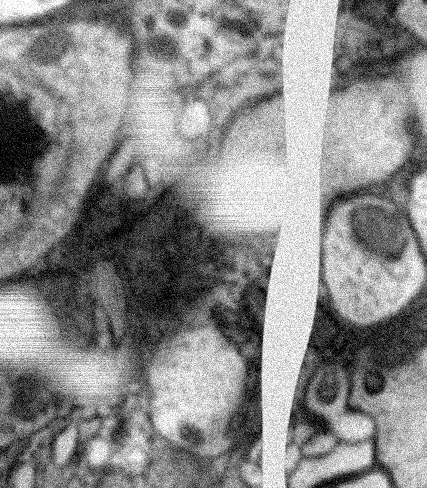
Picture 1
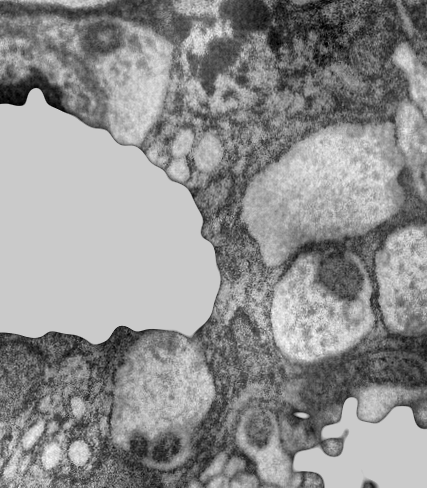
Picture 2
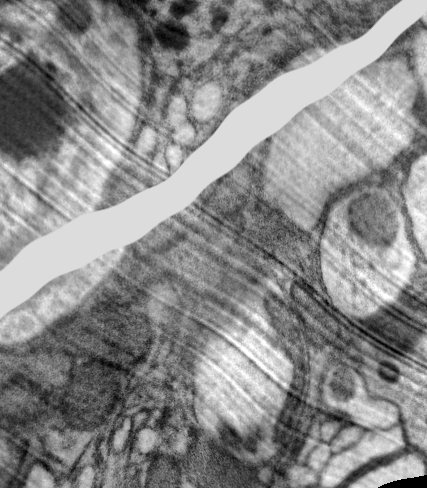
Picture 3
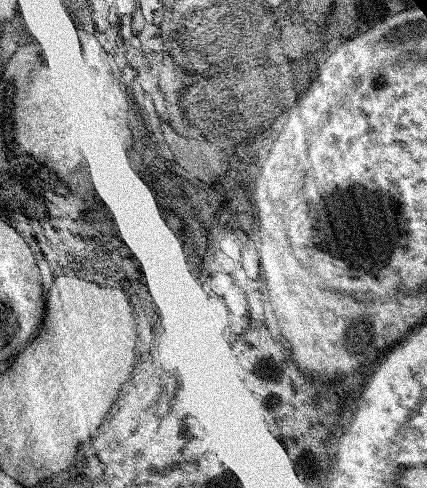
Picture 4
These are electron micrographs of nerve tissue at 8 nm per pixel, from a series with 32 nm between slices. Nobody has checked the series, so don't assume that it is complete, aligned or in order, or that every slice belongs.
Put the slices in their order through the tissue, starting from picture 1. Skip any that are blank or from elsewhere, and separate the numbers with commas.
1, 4, 3, 2

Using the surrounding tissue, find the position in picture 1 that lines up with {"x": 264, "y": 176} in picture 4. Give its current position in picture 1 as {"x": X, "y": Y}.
{"x": 64, "y": 230}

